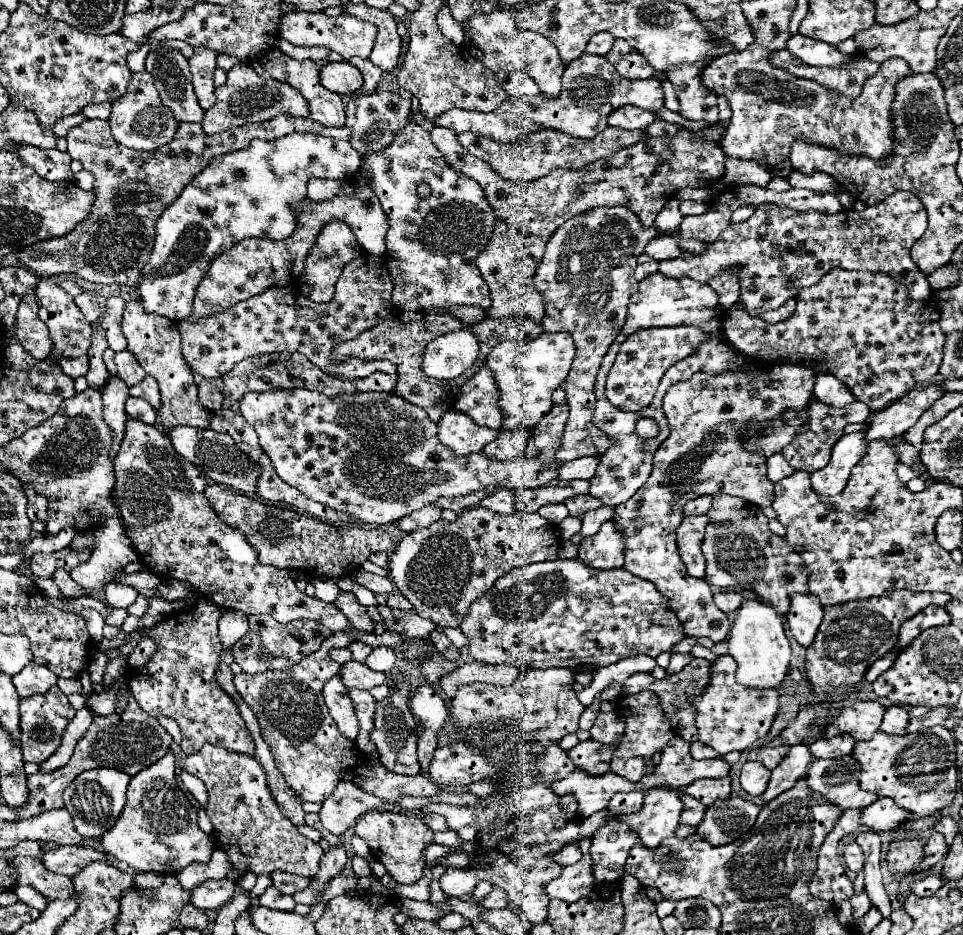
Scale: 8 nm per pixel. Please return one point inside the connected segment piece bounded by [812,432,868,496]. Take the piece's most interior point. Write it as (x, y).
(849, 450)

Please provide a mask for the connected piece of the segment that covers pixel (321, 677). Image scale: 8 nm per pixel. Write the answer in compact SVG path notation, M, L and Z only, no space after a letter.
M352 592L340 594L340 598L336 598L334 604L349 619L351 628L348 631L338 632L343 634L332 634L330 640L324 640L320 650L302 658L290 670L266 670L262 674L242 672L234 676L236 690L242 694L244 702L252 708L252 712L258 718L262 738L270 746L276 768L282 772L286 784L300 796L300 800L308 802L324 802L338 784L338 772L348 770L354 766L354 762L362 760L362 754L358 754L356 744L346 740L338 732L336 722L328 714L328 708L322 698L322 686L340 670L340 666L328 656L330 648L346 646L348 642L355 641L354 630L361 633L374 631L376 622L370 618L368 610L362 604L358 604Z

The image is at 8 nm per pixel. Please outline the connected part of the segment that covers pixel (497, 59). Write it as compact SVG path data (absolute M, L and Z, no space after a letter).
M518 8L510 10L494 10L490 14L476 14L468 22L468 32L472 32L472 56L482 60L492 72L512 72L524 70L528 72L534 82L538 82L540 92L546 98L558 98L560 94L560 76L564 72L564 62L558 56L556 46L542 34L520 30L516 26L516 12Z

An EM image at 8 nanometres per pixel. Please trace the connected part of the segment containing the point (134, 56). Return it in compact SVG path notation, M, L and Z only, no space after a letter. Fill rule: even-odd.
M144 42L138 50L130 52L128 54L128 68L132 72L142 72L144 70L144 58L146 58L148 52L150 52L150 44L148 42Z

